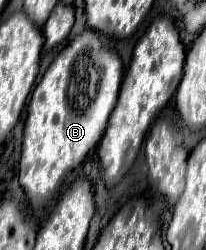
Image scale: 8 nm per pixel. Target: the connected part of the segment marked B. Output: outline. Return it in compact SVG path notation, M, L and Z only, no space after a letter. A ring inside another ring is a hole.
M86 29L76 35L50 63L32 91L24 123L20 157L20 185L34 209L54 197L64 175L74 171L100 141L108 117L116 105L122 83L122 61L116 51L104 47L100 33Z

